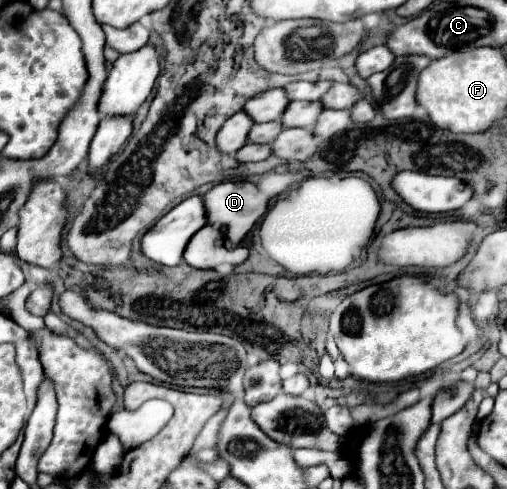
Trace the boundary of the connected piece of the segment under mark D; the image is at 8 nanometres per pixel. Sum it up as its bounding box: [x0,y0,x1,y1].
[205,182,267,244]

